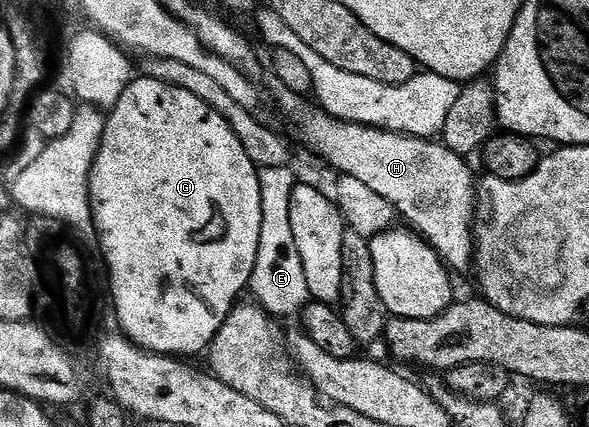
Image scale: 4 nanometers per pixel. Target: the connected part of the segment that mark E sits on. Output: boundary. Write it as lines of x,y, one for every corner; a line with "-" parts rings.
265,168
259,172
261,184
261,244
257,252
257,264
249,287
254,301
258,302
268,314
284,320
290,314
302,315
308,302
312,301
309,286
306,283
304,264
297,252
292,225
289,222
289,206
293,190
297,183
294,169

